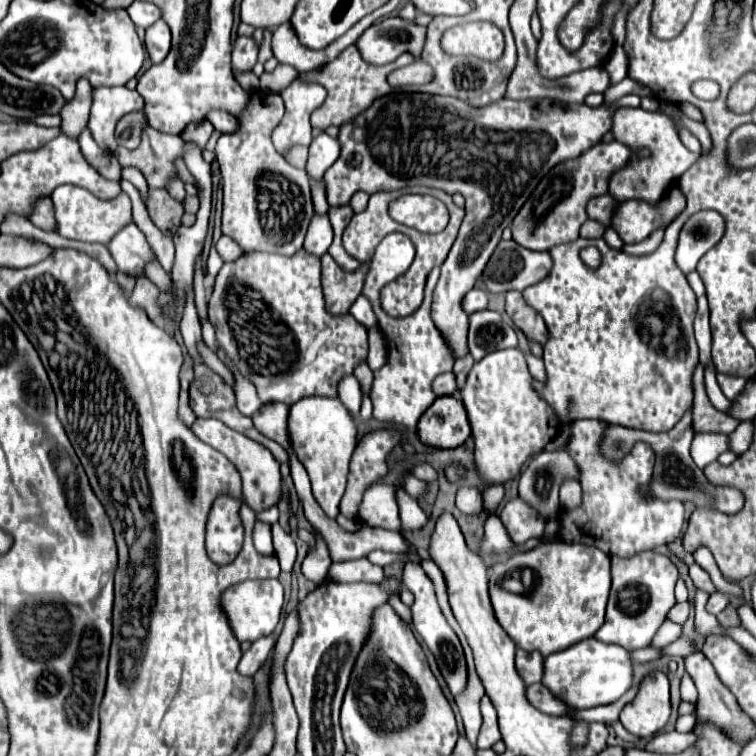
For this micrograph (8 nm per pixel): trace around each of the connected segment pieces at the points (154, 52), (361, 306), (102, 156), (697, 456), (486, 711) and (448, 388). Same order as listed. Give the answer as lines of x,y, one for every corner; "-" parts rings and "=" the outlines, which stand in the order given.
162,19
156,21
156,25
150,25
146,29
144,43
146,43
146,51
152,59
152,63
164,61
170,51
170,27
=
360,295
360,297
352,303
350,313
356,317
356,321
360,321
362,325
366,325
368,329
376,325
376,315
374,315
374,311
372,311
372,305
370,305
370,301
368,301
364,295
=
88,129
82,131
82,135
78,137
78,143
80,143
80,149
82,149
84,157
90,161
92,167
96,167
96,169
100,171
100,175
104,175
106,179
116,179
116,181
120,179
122,167
120,167
116,155
102,151
102,149
94,143
94,139
92,139
92,135
90,135
=
698,433
692,441
692,459
694,463
704,469
712,461
718,459
720,453
728,451
728,437
720,433
=
487,695
482,697
480,710
483,715
483,724
478,733
478,749
490,749
496,741
500,741
500,731
498,731
496,709
=
444,373
440,377
436,377
436,381
432,383
434,387
434,393
438,397
444,397
444,395
452,395
456,391
456,381
454,381
454,375
452,373

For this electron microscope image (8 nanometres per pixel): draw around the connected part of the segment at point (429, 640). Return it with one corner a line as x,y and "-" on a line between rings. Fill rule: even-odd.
406,563
403,568
402,579
404,579
404,587
410,589
416,597
414,605
412,605
412,617
414,617
414,629
420,633
420,637
424,639
424,643
428,645
428,649
434,653
436,661
438,661
438,667
440,667
440,673
444,675
452,695
458,695
464,685
466,685
466,661
464,661
464,651
462,651
462,645
456,637
456,633
452,631
452,627
446,623
440,607
438,607
438,601
436,601
436,595
434,595
434,585
428,583
428,577
426,573
422,571
420,564

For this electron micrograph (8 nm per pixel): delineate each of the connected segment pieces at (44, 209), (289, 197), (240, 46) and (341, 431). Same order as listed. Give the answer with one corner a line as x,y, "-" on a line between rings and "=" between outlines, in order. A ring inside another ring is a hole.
44,197
44,199
36,201
36,205
34,205
34,213
32,213
30,221
32,221
36,227
44,229
44,231
52,231
52,229
56,229
56,219
54,219
54,209
52,209
52,201
50,201
50,197
=
268,91
256,93
250,97
248,109
238,115
240,129
232,135
222,135
216,143
224,189
222,233
238,241
244,255
254,251
294,255
302,249
306,229
314,217
308,173
292,167
276,153
270,141
270,133
280,123
282,115
284,103
280,95
=
238,37
232,49
232,69
234,73
252,71
258,61
258,45
252,37
=
306,397
290,407
288,413
288,437
292,437
292,449
306,467
312,483
312,493
318,505
328,517
338,515
340,499
348,481
348,465
356,447
356,423
354,417
344,409
338,397

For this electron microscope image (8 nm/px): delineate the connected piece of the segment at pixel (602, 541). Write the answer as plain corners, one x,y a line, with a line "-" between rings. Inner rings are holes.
580,419
574,421
570,429
572,437
566,449
582,469
580,485
584,491
584,503
574,511
562,513
562,527
558,531
560,541
586,543
602,549
608,555
632,557
640,551
668,545
682,535
684,505
680,501
648,499
640,493
640,487
650,483
654,467
654,451
646,443
636,443
636,447
620,463
612,463
602,459
598,453
598,445
606,429
604,421
-
582,535
590,535
592,539
586,541

